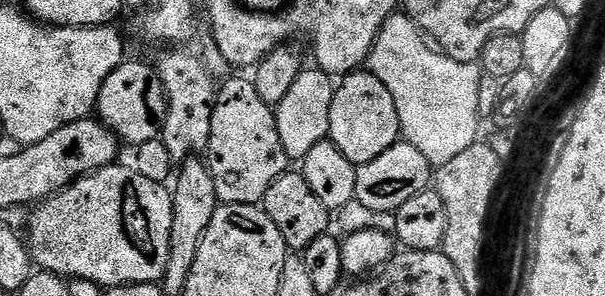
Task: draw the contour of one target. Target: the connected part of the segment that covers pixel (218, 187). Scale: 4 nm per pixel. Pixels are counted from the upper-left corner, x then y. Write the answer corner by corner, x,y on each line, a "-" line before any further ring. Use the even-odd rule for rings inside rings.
248,76
233,77
217,90
207,164
215,179
215,195
223,205
260,206
267,195
267,187
290,168
289,156
279,140
274,106
263,101

